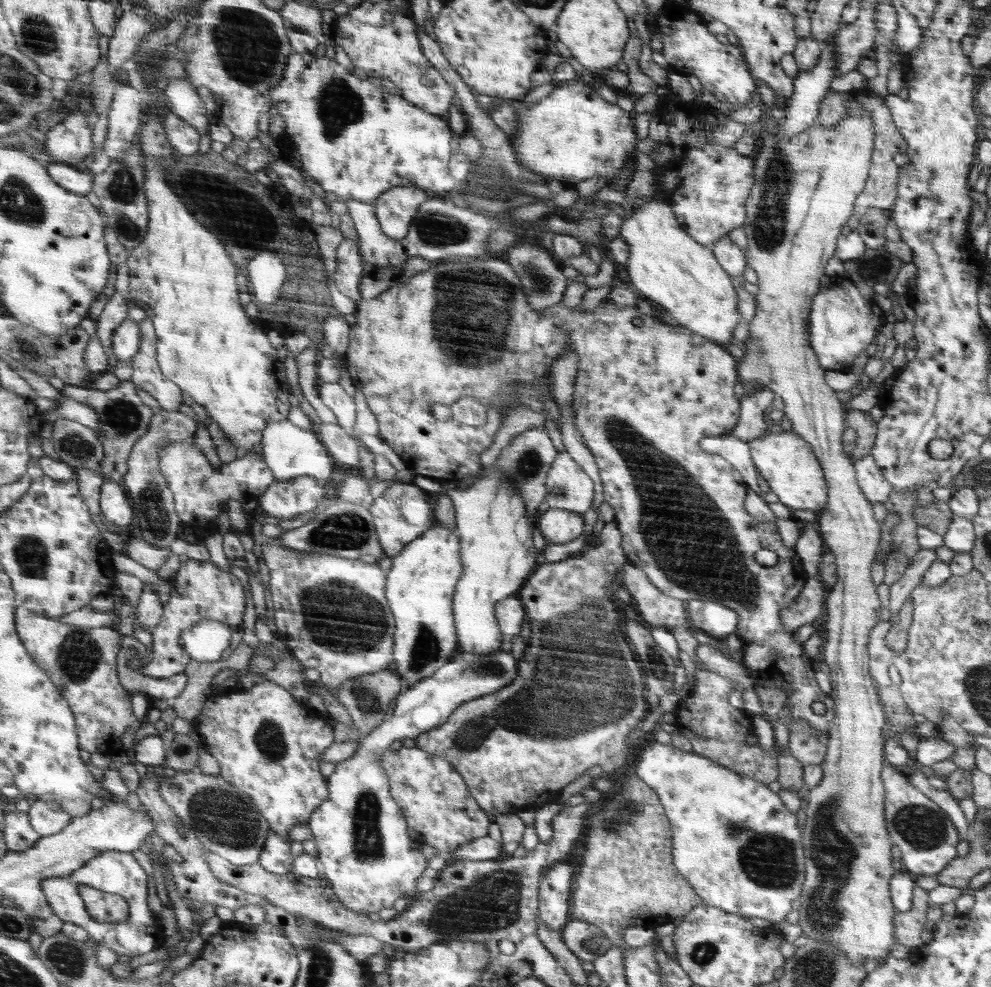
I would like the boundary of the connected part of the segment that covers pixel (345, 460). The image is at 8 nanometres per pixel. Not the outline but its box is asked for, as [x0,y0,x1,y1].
[318,422,360,468]

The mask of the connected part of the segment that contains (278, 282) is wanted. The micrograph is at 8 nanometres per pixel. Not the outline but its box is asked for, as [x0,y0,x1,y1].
[247,251,286,304]

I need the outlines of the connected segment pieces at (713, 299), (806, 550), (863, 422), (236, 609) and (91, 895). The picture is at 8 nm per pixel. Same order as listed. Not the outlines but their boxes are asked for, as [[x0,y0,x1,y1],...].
[[619,197,738,344],[795,522,822,577],[848,409,877,461],[138,559,246,678],[80,885,131,923]]

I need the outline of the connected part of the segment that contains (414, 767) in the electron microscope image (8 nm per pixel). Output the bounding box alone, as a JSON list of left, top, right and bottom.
[380,747,490,855]

